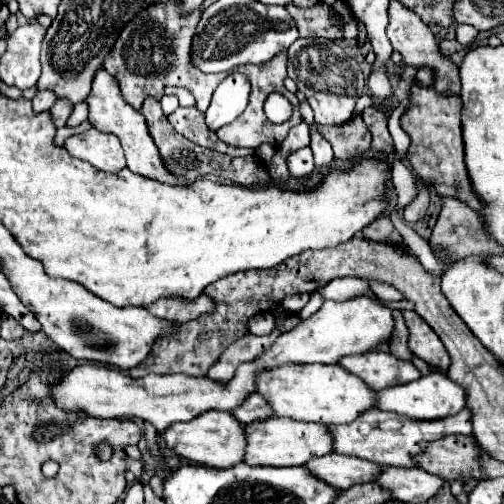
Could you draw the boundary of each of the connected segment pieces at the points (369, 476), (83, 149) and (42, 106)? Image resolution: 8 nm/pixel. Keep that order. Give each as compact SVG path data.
M330 452L326 456L310 460L306 464L306 470L316 474L320 480L328 482L330 486L346 490L354 484L376 480L378 474L382 472L382 466L378 466L376 462L370 462L370 460Z
M96 128L66 138L64 148L68 150L70 156L86 160L102 172L116 174L122 168L126 168L126 158L118 138L112 134L102 134Z
M40 90L40 92L36 92L36 96L34 96L34 100L32 100L32 110L34 110L36 114L48 112L48 110L52 108L54 100L56 100L54 92L50 92L50 90Z

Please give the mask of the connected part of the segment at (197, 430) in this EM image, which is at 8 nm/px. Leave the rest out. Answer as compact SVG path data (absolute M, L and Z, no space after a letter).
M210 410L206 414L200 414L192 422L178 422L176 426L170 426L162 434L162 440L178 456L192 460L196 464L202 464L202 466L212 466L212 468L222 470L222 468L230 468L230 466L244 462L244 454L246 454L244 428L246 426L242 422L238 422L232 414Z

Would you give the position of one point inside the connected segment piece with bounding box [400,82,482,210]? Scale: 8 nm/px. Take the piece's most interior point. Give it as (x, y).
(432, 121)

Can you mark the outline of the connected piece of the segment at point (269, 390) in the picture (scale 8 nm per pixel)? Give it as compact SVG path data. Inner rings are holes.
M286 364L258 374L258 394L262 394L276 416L288 416L302 422L346 424L358 414L376 406L376 392L370 390L358 376L342 370L338 364Z

